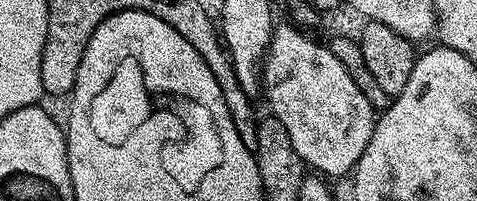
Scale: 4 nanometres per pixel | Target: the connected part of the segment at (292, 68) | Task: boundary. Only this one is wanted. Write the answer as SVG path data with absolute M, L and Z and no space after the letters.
M284 22L271 33L271 41L267 47L267 54L263 58L263 70L261 73L261 92L267 95L267 104L270 115L276 116L289 130L289 142L293 142L293 150L297 150L304 165L324 177L343 176L354 173L365 146L369 146L371 135L375 129L377 119L376 105L361 94L361 86L353 82L349 70L333 58L330 47L326 43L314 44L306 31Z

